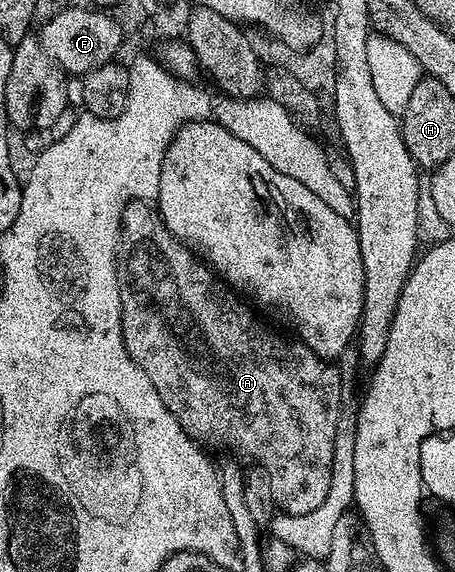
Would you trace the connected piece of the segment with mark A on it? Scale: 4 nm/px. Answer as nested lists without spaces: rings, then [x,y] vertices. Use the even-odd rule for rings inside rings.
[[[133,201],[124,208],[120,216],[120,241],[116,246],[116,276],[120,282],[120,300],[122,301],[122,337],[130,357],[150,377],[150,385],[158,389],[158,397],[162,397],[162,405],[174,413],[175,419],[186,434],[205,449],[212,447],[229,447],[237,456],[245,455],[255,466],[261,467],[270,477],[270,489],[281,512],[291,517],[311,513],[322,501],[330,488],[331,465],[334,460],[334,433],[338,423],[340,405],[340,368],[335,362],[320,359],[304,343],[295,338],[283,339],[276,331],[271,331],[264,323],[256,320],[253,308],[237,292],[231,290],[227,283],[184,244],[179,243],[166,229],[159,210],[151,202]]]

